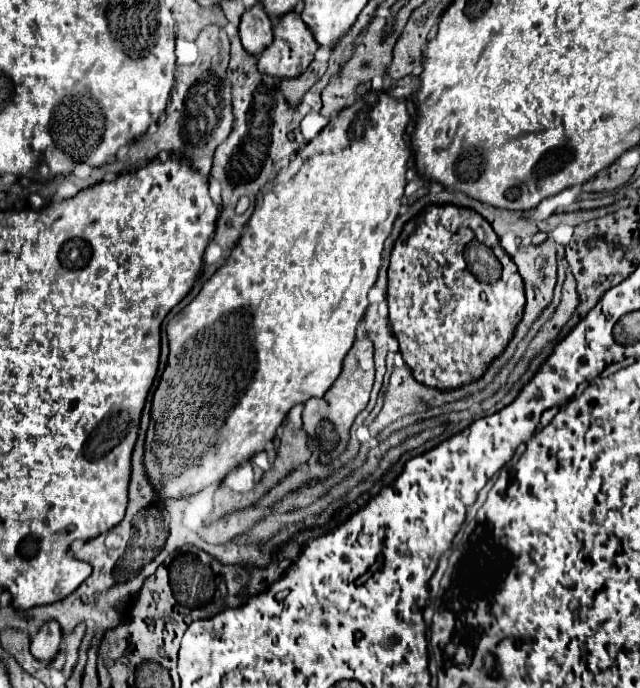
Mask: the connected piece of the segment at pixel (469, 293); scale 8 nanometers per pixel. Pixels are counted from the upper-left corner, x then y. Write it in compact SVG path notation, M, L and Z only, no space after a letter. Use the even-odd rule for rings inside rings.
M430 204L426 206L422 212L418 212L414 218L410 218L406 224L404 224L404 230L400 234L400 238L396 240L394 244L394 250L392 250L392 258L390 258L390 268L388 268L388 310L390 310L390 326L392 326L392 332L394 336L398 338L400 342L400 352L404 356L404 362L408 364L408 368L412 370L414 378L426 386L432 386L432 388L438 388L438 390L452 390L452 388L458 388L466 382L472 382L472 380L478 380L484 372L486 372L486 366L506 348L508 340L512 338L514 334L514 328L516 324L520 322L522 318L522 310L524 310L524 282L516 270L516 264L512 262L512 258L502 250L500 242L498 242L498 236L494 234L492 226L474 210L470 208L460 208L460 206L454 206L454 204ZM472 238L478 238L480 242L484 242L492 252L494 256L500 260L502 264L502 276L500 280L496 280L494 284L482 284L480 280L474 278L474 274L466 268L466 262L464 262L464 246L472 240Z

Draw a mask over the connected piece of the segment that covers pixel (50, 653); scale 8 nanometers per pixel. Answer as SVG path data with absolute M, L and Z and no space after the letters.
M48 620L48 624L42 624L42 628L36 632L36 636L32 636L30 652L38 660L52 662L56 652L58 652L60 640L62 640L62 630L58 628L58 622L56 620Z

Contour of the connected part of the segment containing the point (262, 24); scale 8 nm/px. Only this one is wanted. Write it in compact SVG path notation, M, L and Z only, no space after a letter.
M262 2L242 14L240 40L242 46L254 56L258 56L272 42L272 22L270 16L262 12Z

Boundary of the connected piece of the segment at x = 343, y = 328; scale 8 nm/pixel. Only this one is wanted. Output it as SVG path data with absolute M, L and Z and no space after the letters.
M370 90L364 98L356 100L350 108L344 108L336 118L328 122L328 126L314 140L310 140L302 150L296 152L294 160L290 160L290 164L282 168L280 174L262 188L262 192L258 192L256 210L248 222L246 234L240 238L240 244L232 250L226 264L202 286L198 296L168 322L168 328L166 328L168 340L170 340L168 366L152 398L152 422L148 428L146 452L144 452L146 472L148 472L150 482L158 490L158 500L184 498L226 478L230 470L234 470L244 460L250 460L254 452L264 450L266 442L274 438L276 428L282 424L284 416L294 404L306 402L312 396L324 396L324 392L340 376L342 360L346 352L350 350L354 342L356 326L368 308L368 290L376 282L378 268L382 264L384 240L392 232L392 224L398 218L398 212L402 206L406 172L408 172L408 162L412 156L408 142L404 138L408 124L410 124L408 100L392 98L386 90L380 90L380 92Z

